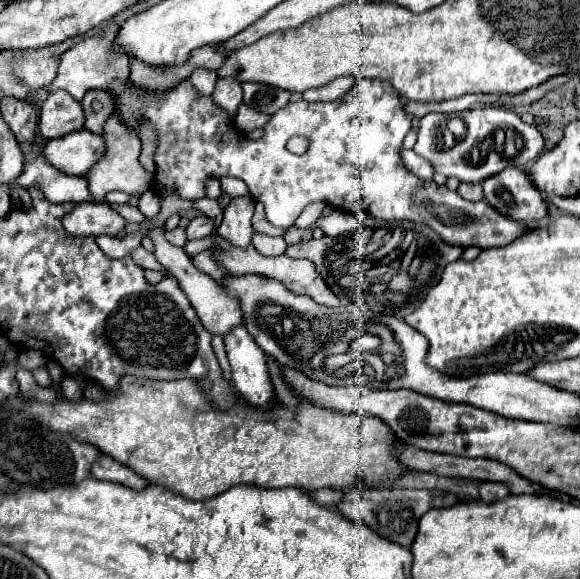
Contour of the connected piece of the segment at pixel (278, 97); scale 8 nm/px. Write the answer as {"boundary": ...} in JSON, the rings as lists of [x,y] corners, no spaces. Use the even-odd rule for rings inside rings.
{"boundary":[[[246,82],[242,84],[242,92],[244,92],[244,104],[254,110],[262,110],[264,114],[276,114],[290,100],[290,92],[268,84]]]}

